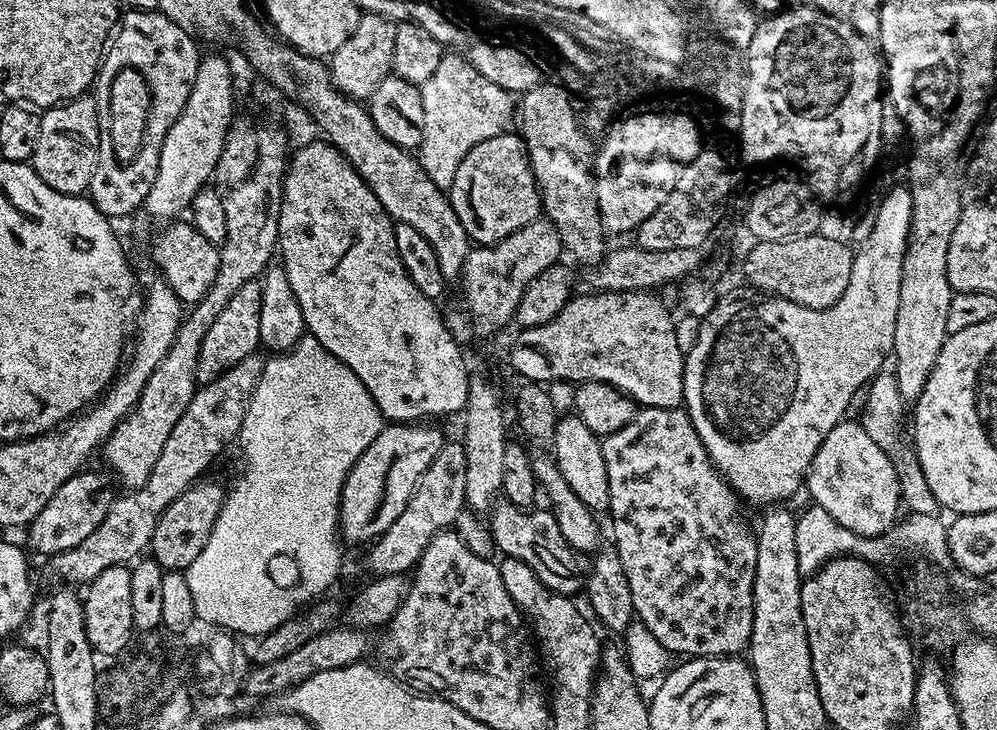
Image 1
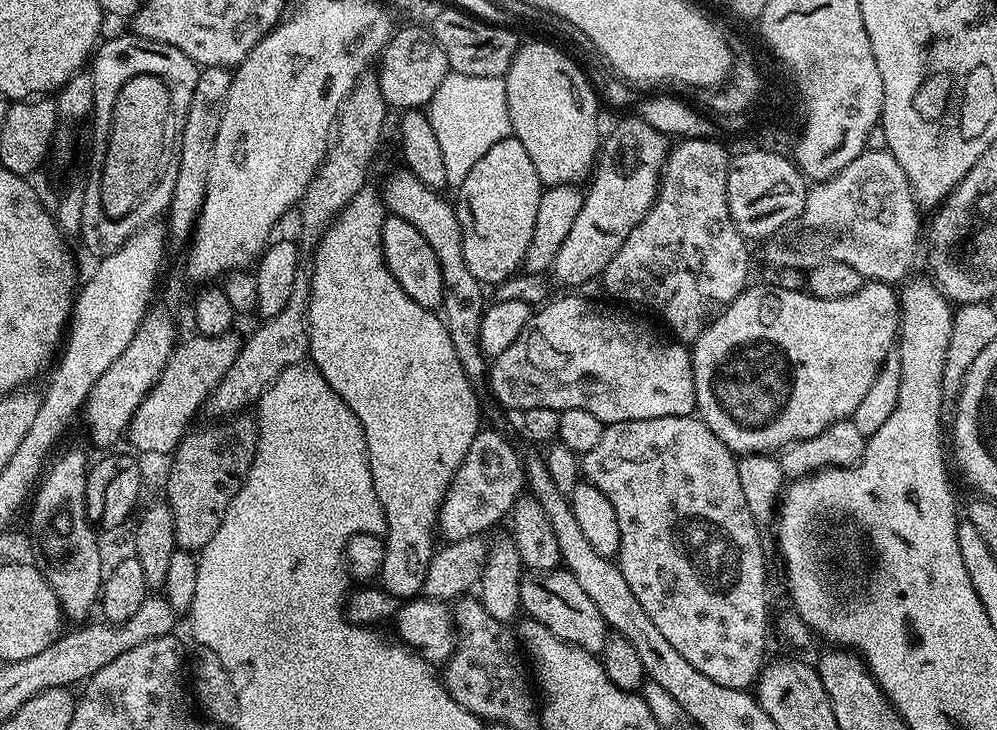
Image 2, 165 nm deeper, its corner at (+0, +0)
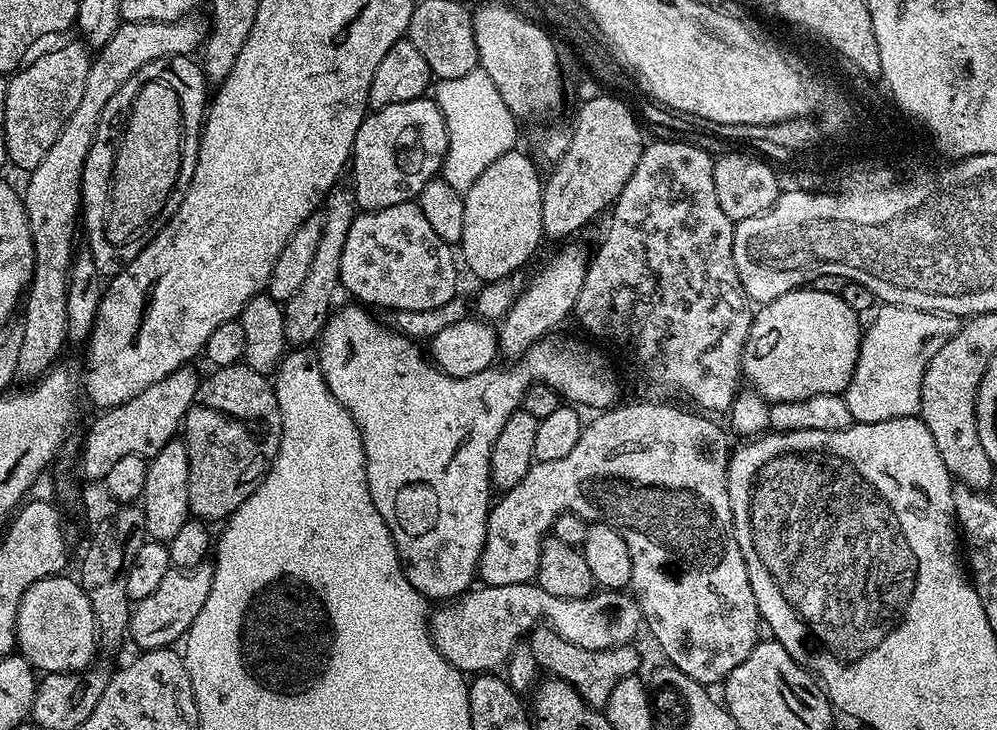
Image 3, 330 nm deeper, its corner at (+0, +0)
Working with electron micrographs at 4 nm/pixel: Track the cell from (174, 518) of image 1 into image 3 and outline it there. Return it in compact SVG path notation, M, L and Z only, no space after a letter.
M243 362L231 364L225 368L217 368L209 371L209 373L208 377L204 376L199 381L195 403L189 406L182 425L182 439L188 451L188 461L190 462L190 482L188 483L190 502L188 503L188 511L198 520L205 522L220 520L219 522L224 522L227 521L234 510L238 510L238 506L242 506L242 502L246 502L246 498L250 498L250 494L254 494L256 487L264 481L264 475L272 469L272 463L278 454L278 446L282 438L282 410L278 410L278 398L276 397L276 389L273 381L268 376L258 374L258 370L250 370L248 364Z

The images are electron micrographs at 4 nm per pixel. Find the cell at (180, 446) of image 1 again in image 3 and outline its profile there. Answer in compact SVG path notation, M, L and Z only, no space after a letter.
M337 186L328 194L322 205L324 225L322 239L318 242L318 251L314 254L314 263L306 274L306 282L283 305L286 322L286 338L292 346L312 346L319 341L324 330L324 322L333 311L332 299L336 296L336 288L341 287L340 267L342 266L342 246L346 246L346 238L350 234L350 226L358 214L356 194L351 187Z

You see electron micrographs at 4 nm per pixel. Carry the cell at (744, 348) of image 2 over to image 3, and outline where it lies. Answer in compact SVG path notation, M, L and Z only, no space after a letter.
M801 286L794 292L787 292L778 298L774 298L769 304L757 307L752 318L750 334L746 338L746 346L744 347L744 353L742 353L742 362L740 363L743 379L746 382L748 379L747 387L751 391L757 392L761 398L772 404L777 404L778 402L798 402L799 400L805 400L818 394L841 395L847 390L850 378L854 374L854 366L858 362L860 338L862 335L862 323L860 324L860 320L861 317L858 313L850 310L850 306L846 306L846 302L840 295L834 292L819 292L815 286Z

